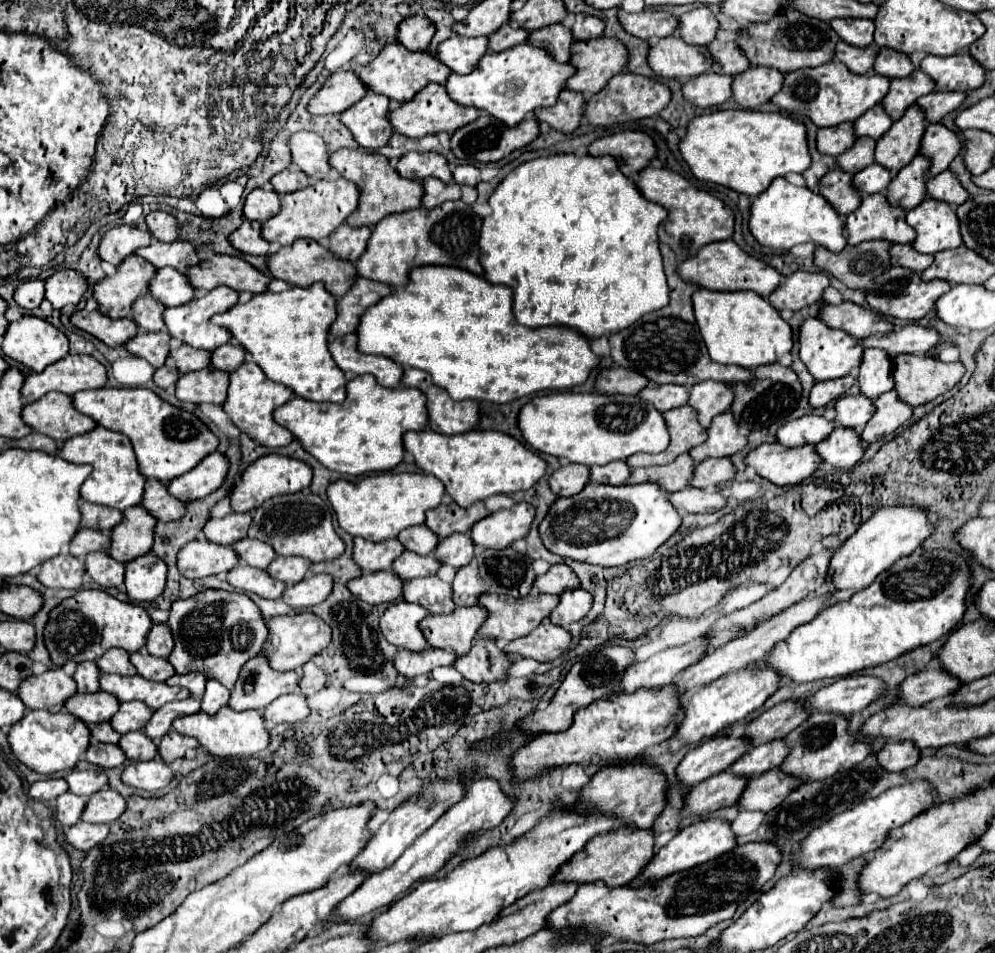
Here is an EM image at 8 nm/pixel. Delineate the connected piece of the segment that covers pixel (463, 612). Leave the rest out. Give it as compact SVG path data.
M456 607L448 615L426 615L420 623L420 631L428 645L466 655L482 621L486 621L484 607Z

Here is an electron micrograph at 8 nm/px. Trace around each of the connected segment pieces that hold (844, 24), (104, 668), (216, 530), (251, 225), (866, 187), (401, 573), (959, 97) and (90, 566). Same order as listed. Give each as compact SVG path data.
M834 19L830 27L838 33L838 37L854 47L870 47L874 41L874 21L872 19Z
M110 649L106 651L98 661L96 661L100 673L116 673L116 675L134 675L136 669L132 667L128 653L120 649Z
M230 513L222 519L210 517L206 521L206 527L202 529L202 533L212 543L232 545L232 543L246 537L246 531L248 531L250 523L252 523L250 513Z
M244 219L244 223L230 235L230 245L240 253L250 255L268 255L270 247L270 243L266 243L260 235L260 223L248 219Z
M872 163L870 167L866 167L854 175L852 185L862 195L872 195L872 193L882 193L888 187L890 179L892 179L890 171L886 171L878 163Z
M404 551L398 559L394 559L392 563L392 571L400 577L400 579L414 579L414 577L428 577L428 575L436 575L436 571L440 569L440 561L432 559L432 555L416 555L412 551Z
M932 91L924 97L920 97L916 101L916 105L924 111L924 117L928 123L938 123L944 115L948 115L950 111L954 111L962 101L964 101L964 93L958 91L948 91L948 93L940 93L940 91Z
M102 551L86 555L86 573L92 577L94 583L100 587L120 587L124 583L124 563L116 563Z

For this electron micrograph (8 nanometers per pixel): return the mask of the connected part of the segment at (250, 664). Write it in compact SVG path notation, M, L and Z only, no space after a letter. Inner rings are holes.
M256 655L242 667L238 683L232 689L228 707L234 711L246 711L246 709L262 711L280 695L298 693L300 691L298 679L300 675L296 671L286 673L274 671L270 669L264 655Z

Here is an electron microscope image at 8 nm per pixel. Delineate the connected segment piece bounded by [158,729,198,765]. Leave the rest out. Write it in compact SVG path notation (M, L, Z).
M170 729L170 731L162 737L162 741L160 741L160 745L158 745L158 755L160 755L160 759L162 759L164 763L176 765L176 761L182 759L184 753L186 753L188 749L192 749L192 747L198 747L198 741L196 741L196 739L188 739L188 737L184 737L184 735L176 733L174 729Z

